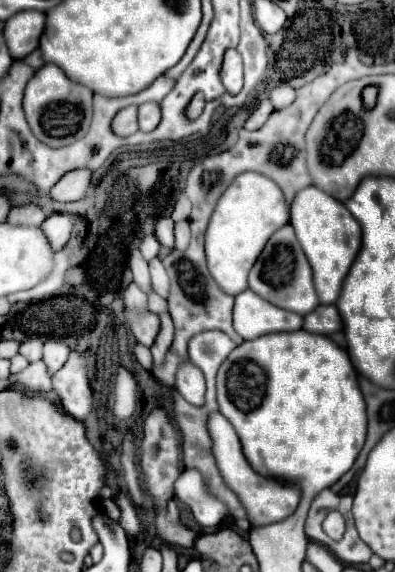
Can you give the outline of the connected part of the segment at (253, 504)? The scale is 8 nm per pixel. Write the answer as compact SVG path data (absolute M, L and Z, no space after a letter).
M219 411L209 413L207 429L209 429L211 441L213 441L211 451L213 451L217 469L221 473L225 485L239 497L239 501L241 501L241 505L247 513L247 519L251 523L251 529L265 527L265 525L271 525L271 523L279 523L279 521L283 521L283 519L287 519L289 515L295 513L295 509L299 505L299 491L295 487L287 487L287 485L281 485L273 479L265 479L265 477L257 475L241 453L241 443L239 443L239 437L237 437L233 425Z

